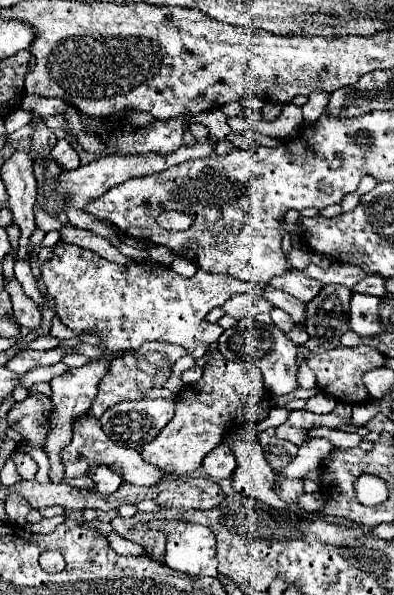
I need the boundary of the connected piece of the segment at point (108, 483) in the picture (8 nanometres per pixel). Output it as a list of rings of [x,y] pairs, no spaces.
[[[96,465],[90,469],[90,479],[94,481],[94,489],[98,493],[114,493],[122,485],[122,477],[106,465]]]

